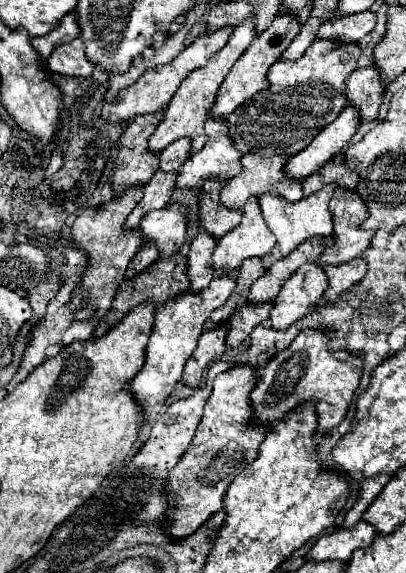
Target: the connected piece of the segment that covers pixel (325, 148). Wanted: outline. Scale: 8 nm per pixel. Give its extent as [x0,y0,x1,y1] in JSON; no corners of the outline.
[285,105,359,179]

